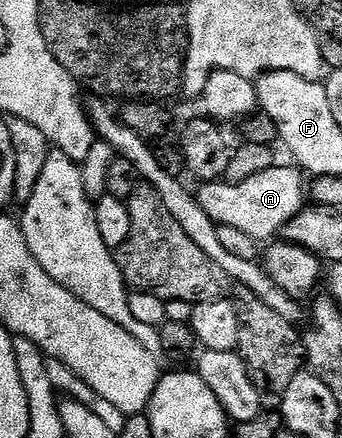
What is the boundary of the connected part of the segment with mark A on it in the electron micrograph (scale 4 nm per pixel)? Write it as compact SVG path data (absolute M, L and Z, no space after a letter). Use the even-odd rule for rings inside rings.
M276 166L265 170L265 174L253 174L253 178L245 178L245 182L237 182L236 184L226 182L204 183L203 189L198 189L197 199L205 210L205 214L209 214L209 218L213 218L215 224L233 226L234 229L249 234L250 238L258 242L270 241L272 238L278 237L287 223L305 207L305 200L303 200L304 173L298 167L290 167Z

